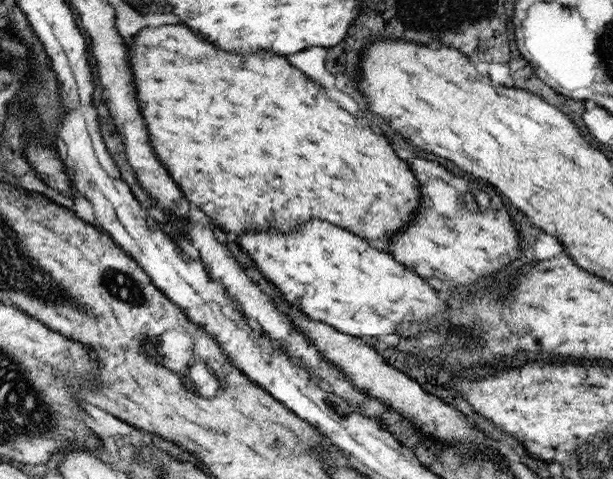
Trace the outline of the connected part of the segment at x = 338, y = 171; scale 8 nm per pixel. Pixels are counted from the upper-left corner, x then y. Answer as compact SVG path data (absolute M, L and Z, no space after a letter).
M147 26L139 30L131 37L132 43L127 46L127 56L129 56L129 66L133 74L133 86L135 86L135 100L141 112L141 118L147 128L147 136L151 140L151 150L159 158L161 166L167 170L171 180L177 184L177 188L183 194L183 202L195 204L205 216L211 218L217 228L212 230L213 238L223 245L237 260L237 250L232 241L243 232L277 232L277 234L287 234L295 232L301 228L303 223L309 220L323 220L329 224L335 224L347 232L353 232L359 238L365 240L379 240L379 238L393 238L393 232L401 226L409 226L408 222L415 218L419 212L419 186L417 186L413 174L409 172L409 165L406 160L399 159L391 145L383 135L373 134L369 128L361 128L355 123L355 117L345 112L337 103L319 94L315 84L307 82L305 76L291 68L283 56L275 56L269 52L259 52L259 54L229 54L221 52L215 46L207 44L205 40L197 38L191 34L185 26Z

